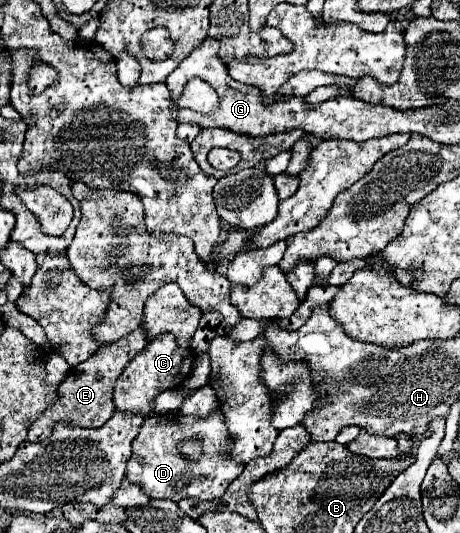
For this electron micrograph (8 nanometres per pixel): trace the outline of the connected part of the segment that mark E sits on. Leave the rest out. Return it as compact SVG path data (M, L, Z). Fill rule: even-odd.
M138 329L138 331L130 333L126 339L120 339L116 343L110 343L110 345L98 349L88 361L70 369L68 377L60 385L60 391L62 391L60 401L56 401L46 413L42 413L36 421L30 423L28 441L34 441L34 443L44 441L50 435L54 423L58 423L58 421L76 423L78 427L94 427L94 429L102 427L116 411L114 401L112 401L114 383L122 375L126 365L134 359L134 355L138 355L138 351L142 351L142 347L146 347L146 337L144 337L144 331Z

